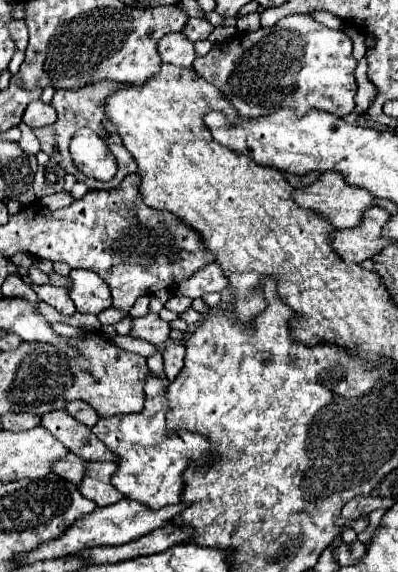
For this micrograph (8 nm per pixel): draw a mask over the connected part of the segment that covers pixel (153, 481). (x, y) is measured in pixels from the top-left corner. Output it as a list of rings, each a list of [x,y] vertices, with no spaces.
[[[150,372],[144,384],[146,402],[144,408],[136,414],[118,414],[110,418],[98,418],[96,426],[92,428],[94,434],[114,450],[114,454],[120,456],[118,472],[112,478],[112,484],[122,492],[126,498],[146,502],[148,506],[162,508],[174,502],[180,502],[182,490],[184,490],[184,470],[190,466],[190,462],[196,462],[198,468],[208,468],[214,460],[210,450],[210,440],[202,434],[180,430],[170,432],[166,428],[166,414],[170,410],[164,382],[160,376]]]

